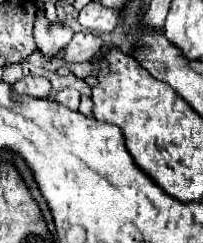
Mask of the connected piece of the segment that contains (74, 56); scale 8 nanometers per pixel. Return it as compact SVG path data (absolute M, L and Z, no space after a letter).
M76 32L64 50L64 58L70 62L88 62L100 54L104 42L92 32Z

